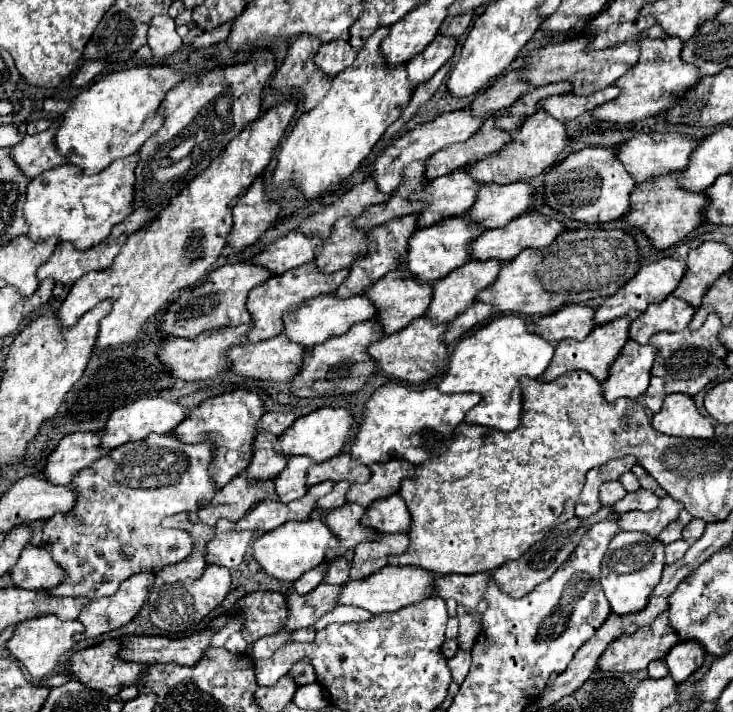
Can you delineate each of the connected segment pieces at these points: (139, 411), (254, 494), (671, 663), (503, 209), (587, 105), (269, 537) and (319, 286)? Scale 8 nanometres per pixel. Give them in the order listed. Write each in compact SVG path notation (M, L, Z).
M140 398L124 408L118 408L112 412L112 416L106 422L106 428L100 432L100 446L102 448L118 448L132 440L144 440L148 434L168 434L172 432L182 420L186 418L184 408L178 402L168 402L164 398Z
M240 474L232 482L228 482L224 488L216 490L214 498L202 510L188 514L188 520L190 522L204 522L210 526L214 526L220 518L226 518L230 522L238 522L258 502L268 500L268 498L278 500L270 480L248 482L248 478Z
M696 640L678 642L676 648L672 648L666 656L670 676L674 676L676 682L684 682L690 674L694 674L702 666L704 656L706 652Z
M526 182L514 184L486 184L478 190L472 208L468 210L470 222L482 228L502 228L510 220L526 212L532 202L532 188Z
M608 86L604 90L596 90L590 96L574 96L574 94L560 94L560 96L548 96L540 100L540 108L546 110L550 116L556 116L556 120L574 120L596 106L602 106L604 102L610 102L616 98L620 90L616 86Z
M304 520L304 522L286 522L276 530L270 530L254 540L252 544L252 556L256 562L276 580L294 582L298 576L302 576L306 570L316 568L324 562L328 548L338 548L340 542L330 532L330 528L322 520Z
M310 262L306 266L292 268L292 270L284 272L284 274L280 274L280 276L268 278L260 286L256 286L254 292L250 292L250 296L248 296L246 308L248 308L250 316L252 316L252 330L248 334L248 340L250 342L260 342L260 340L282 334L282 314L284 314L284 310L294 308L302 300L308 300L308 298L314 298L314 296L320 296L320 294L336 292L336 288L344 282L346 276L348 276L346 268L340 270L340 272L334 272L334 274L324 274L324 272L320 272L316 268L316 264Z

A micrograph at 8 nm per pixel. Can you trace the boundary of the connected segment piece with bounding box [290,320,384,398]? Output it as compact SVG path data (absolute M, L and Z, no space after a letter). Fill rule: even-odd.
M368 320L360 322L350 328L350 332L342 336L332 336L322 344L316 344L312 350L304 352L304 362L300 366L300 372L292 380L292 396L296 398L314 398L314 396L336 396L336 394L352 394L364 386L364 380L368 380L374 370L376 362L368 356L366 348L370 342L380 340L382 328Z

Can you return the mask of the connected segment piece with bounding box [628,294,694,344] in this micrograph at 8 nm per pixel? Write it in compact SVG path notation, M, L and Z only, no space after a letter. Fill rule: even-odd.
M670 294L664 302L648 306L648 310L630 324L628 336L638 344L648 344L650 338L658 332L682 332L688 328L692 316L694 308Z

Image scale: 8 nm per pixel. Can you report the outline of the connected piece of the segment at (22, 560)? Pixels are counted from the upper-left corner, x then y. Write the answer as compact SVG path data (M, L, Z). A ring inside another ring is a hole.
M28 544L22 550L16 566L10 570L10 578L18 588L48 590L64 580L64 570L52 560L52 556L48 556L44 548Z

